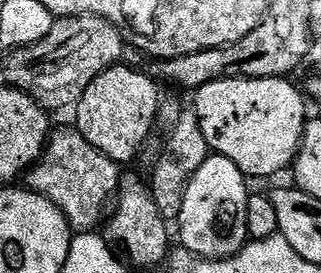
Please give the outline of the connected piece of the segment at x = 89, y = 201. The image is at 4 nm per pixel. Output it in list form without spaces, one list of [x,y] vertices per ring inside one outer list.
[[[76,128],[54,129],[45,144],[45,153],[28,171],[27,186],[51,200],[51,204],[63,212],[74,231],[93,232],[106,221],[107,211],[114,201],[122,177],[122,167],[103,156],[99,148],[87,144]]]

